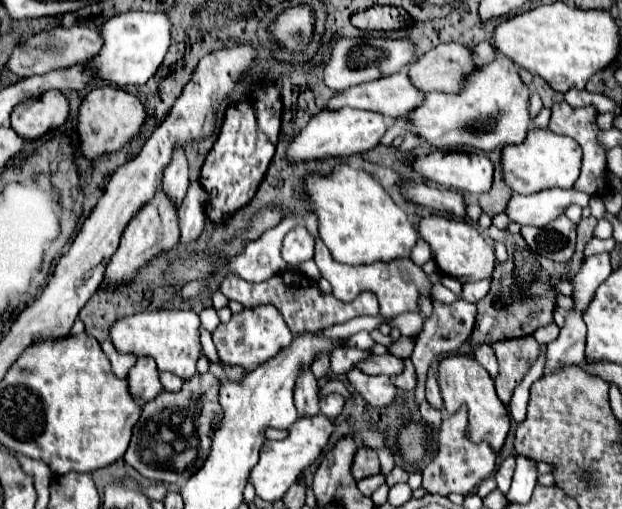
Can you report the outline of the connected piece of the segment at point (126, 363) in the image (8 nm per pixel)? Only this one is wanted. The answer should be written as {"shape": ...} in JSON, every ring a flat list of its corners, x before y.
{"shape":[[104,341,102,343,102,349,104,353,108,355,110,359,110,365,112,365,112,371,118,375,118,377,126,377,128,371,132,369,132,365,136,363,136,357,128,357,124,353,116,353,116,349,112,349,112,341]]}

